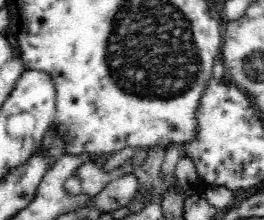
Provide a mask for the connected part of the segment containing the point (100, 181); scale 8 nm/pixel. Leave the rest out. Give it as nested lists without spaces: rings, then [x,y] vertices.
[[[116,150],[116,152],[110,152],[108,156],[102,156],[98,162],[94,159],[82,163],[82,166],[75,171],[82,181],[82,193],[93,197],[97,195],[106,184],[110,183],[112,180],[118,179],[122,174],[135,172],[133,168],[129,168],[128,165],[124,165],[123,170],[117,168],[107,174],[104,172],[103,165],[111,156],[117,154],[117,152],[119,151]]]

